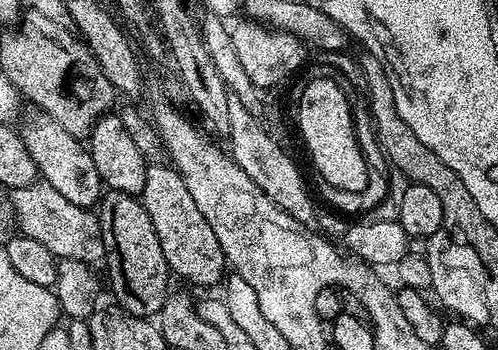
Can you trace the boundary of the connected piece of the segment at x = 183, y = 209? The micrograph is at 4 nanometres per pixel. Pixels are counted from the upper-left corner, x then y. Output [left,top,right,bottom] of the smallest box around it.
[141,165,227,287]

